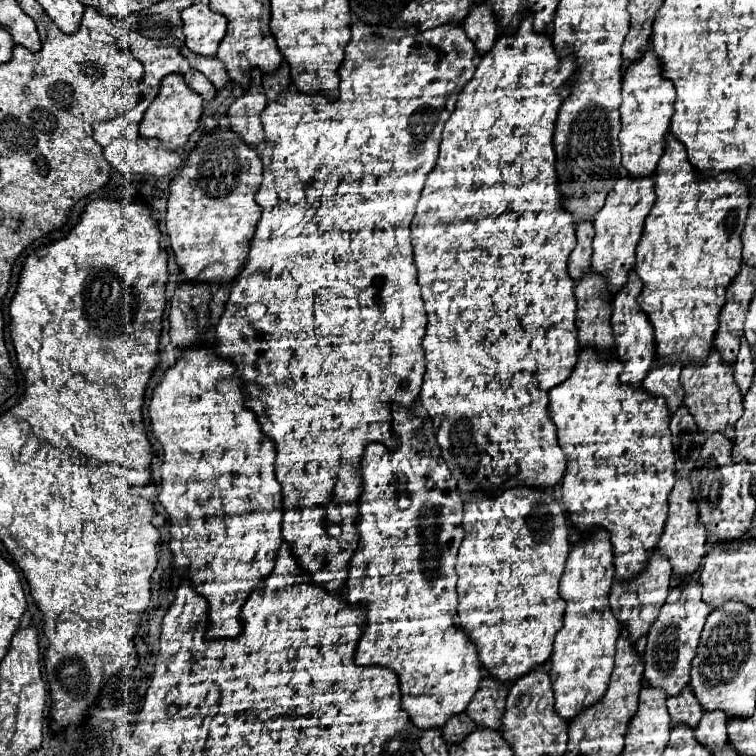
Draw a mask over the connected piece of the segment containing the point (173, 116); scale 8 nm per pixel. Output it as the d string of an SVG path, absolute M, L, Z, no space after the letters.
M167 74L161 80L159 94L153 98L153 102L143 114L143 120L139 124L139 134L145 138L155 136L163 142L163 146L177 150L189 140L189 134L199 128L201 112L203 112L203 98L195 94L195 90L185 86L185 80L181 74Z

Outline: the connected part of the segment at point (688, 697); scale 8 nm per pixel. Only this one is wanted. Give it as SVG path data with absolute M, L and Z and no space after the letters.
M685 686L681 694L677 696L669 696L667 698L667 708L669 714L675 722L687 722L687 726L697 726L699 718L701 718L701 704L697 702L695 694L691 694L691 688Z

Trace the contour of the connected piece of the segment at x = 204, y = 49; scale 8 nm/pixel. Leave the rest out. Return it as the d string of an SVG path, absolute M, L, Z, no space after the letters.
M191 4L181 12L181 18L187 48L195 54L215 56L219 42L225 36L227 20L207 4Z

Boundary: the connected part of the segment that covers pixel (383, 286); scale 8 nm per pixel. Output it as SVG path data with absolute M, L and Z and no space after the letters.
M363 20L351 26L351 42L345 48L345 60L339 68L339 96L331 100L327 94L303 94L289 84L277 96L277 100L267 102L261 112L261 122L265 128L263 142L263 184L255 196L255 202L263 208L261 220L257 224L255 236L251 240L251 250L247 262L239 276L233 280L231 296L225 304L225 312L217 324L217 346L223 358L231 358L239 370L239 376L245 382L251 408L267 436L271 436L277 460L275 474L283 488L283 508L301 508L301 506L325 506L329 502L357 502L361 490L361 456L367 444L383 442L387 448L397 446L397 438L391 432L391 410L389 404L397 402L411 406L423 384L425 362L421 340L425 336L425 308L417 284L417 268L413 262L413 244L411 244L411 220L415 216L415 206L423 190L425 178L435 166L439 156L441 130L451 112L455 110L457 94L473 78L475 66L479 64L479 54L475 44L467 38L461 24L447 22L433 30L419 30L419 26L391 28L385 24L365 24Z

